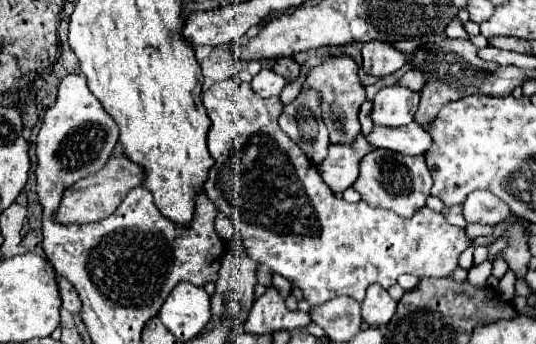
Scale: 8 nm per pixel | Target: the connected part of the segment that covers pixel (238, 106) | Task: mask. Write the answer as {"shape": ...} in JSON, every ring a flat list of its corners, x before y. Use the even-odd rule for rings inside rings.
{"shape":[[227,79,213,83,203,93,203,105,211,119,207,145,215,159,209,179,203,185,205,195,217,205,219,213,231,219,239,239,247,247,247,255,257,263,269,265,273,273,299,287,303,299,311,307,337,295,349,295,355,301,363,301,369,285,377,283,389,289,403,273,415,277,449,277,457,269,459,255,471,245,465,229,449,225,441,213,429,207,421,207,413,217,401,217,393,211,369,207,365,201,339,201,323,183,319,169,305,157,301,147,281,131,277,119,283,111,283,103,279,97,263,99,249,83]]}

